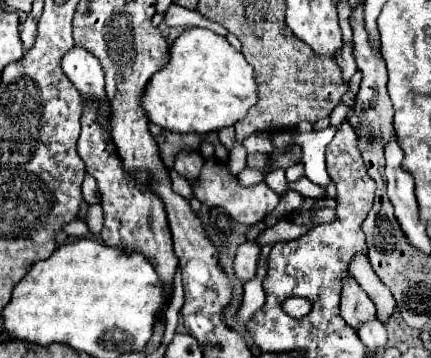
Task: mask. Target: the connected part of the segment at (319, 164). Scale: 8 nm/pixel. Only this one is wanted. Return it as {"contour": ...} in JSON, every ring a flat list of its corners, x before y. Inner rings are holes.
{"contour":[[327,127,323,131,311,131,297,135,297,143,303,147,303,167,305,167,305,177,311,179,317,185,327,185,331,179,325,169,325,149,329,141,335,135,335,127]]}

